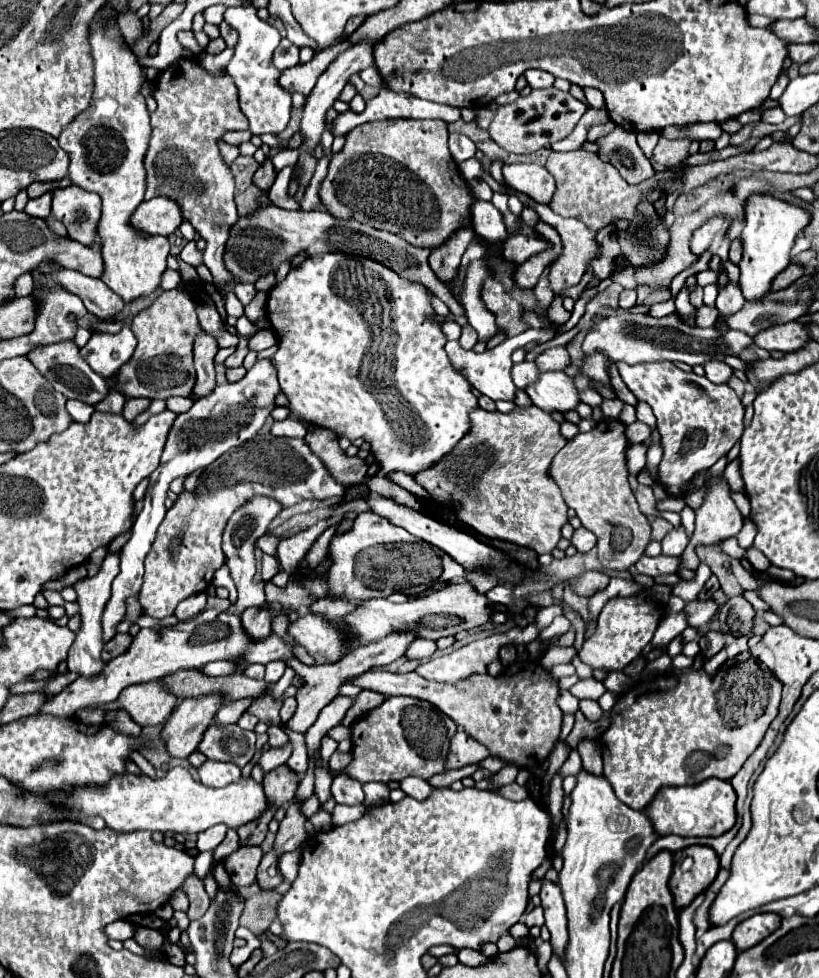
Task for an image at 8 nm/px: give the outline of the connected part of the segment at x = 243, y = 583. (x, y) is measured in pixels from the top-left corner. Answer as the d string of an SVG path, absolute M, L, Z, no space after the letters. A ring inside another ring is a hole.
M253 498L251 502L247 502L241 510L237 510L227 528L225 528L225 536L223 536L223 552L225 552L225 564L231 568L231 576L237 584L239 590L239 598L235 604L231 604L227 608L229 614L241 614L243 610L251 608L251 606L263 606L265 604L265 592L263 586L253 586L253 574L255 574L255 556L253 556L253 544L259 536L263 536L267 532L269 522L281 512L281 506L277 500L271 498Z

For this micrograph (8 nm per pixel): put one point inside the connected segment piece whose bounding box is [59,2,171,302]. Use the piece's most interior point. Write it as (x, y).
(106, 144)

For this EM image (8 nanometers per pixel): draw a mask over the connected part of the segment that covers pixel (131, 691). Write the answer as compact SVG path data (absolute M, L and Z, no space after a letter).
M157 682L127 686L117 702L106 705L106 710L125 710L139 726L157 726L167 720L175 708L177 698L161 688Z

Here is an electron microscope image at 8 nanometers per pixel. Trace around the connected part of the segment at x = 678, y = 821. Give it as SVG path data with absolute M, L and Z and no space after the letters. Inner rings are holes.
M709 778L697 786L663 786L643 812L659 836L719 836L735 824L735 800L731 782Z

